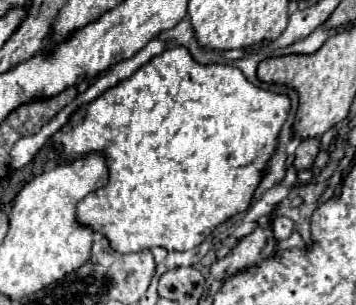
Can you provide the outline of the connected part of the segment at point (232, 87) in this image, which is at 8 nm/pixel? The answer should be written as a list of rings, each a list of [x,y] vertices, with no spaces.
[[[169,47],[167,51],[163,51],[161,55],[157,55],[155,59],[151,59],[147,65],[143,65],[135,75],[131,75],[129,79],[121,81],[117,87],[105,91],[101,97],[97,97],[95,101],[83,105],[77,109],[77,113],[71,115],[69,123],[65,127],[61,127],[53,137],[53,145],[57,149],[61,149],[67,159],[77,159],[89,151],[101,151],[107,159],[107,167],[109,167],[109,183],[103,189],[93,191],[91,195],[87,195],[79,205],[77,205],[77,219],[83,225],[93,227],[95,231],[103,233],[111,247],[117,253],[135,253],[135,251],[143,251],[143,249],[153,249],[153,247],[165,247],[167,251],[189,251],[193,247],[197,247],[199,243],[205,241],[205,237],[221,223],[225,223],[229,217],[233,217],[235,213],[241,213],[249,207],[253,193],[263,177],[263,171],[269,163],[269,159],[273,157],[275,149],[277,149],[277,137],[279,131],[283,127],[283,123],[287,121],[291,109],[291,99],[287,95],[277,95],[269,89],[261,89],[253,83],[249,83],[245,79],[245,75],[241,73],[241,69],[231,67],[231,65],[201,65],[197,63],[191,53],[185,47]]]

